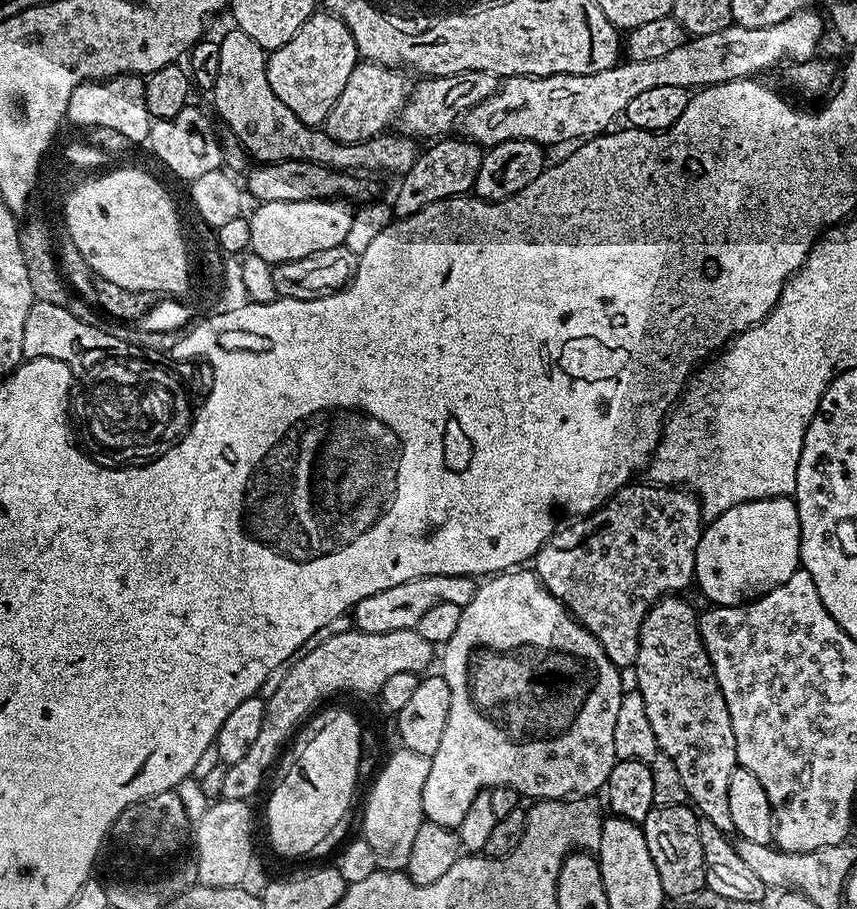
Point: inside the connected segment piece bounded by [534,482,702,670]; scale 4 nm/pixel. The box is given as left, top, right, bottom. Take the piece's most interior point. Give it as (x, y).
(609, 568)

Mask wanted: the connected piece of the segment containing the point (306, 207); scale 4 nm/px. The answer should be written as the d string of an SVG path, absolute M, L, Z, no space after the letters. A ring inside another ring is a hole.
M343 198L266 202L255 207L248 216L250 252L273 266L310 258L310 254L322 254L322 250L334 250L334 246L343 244L354 213L353 205Z

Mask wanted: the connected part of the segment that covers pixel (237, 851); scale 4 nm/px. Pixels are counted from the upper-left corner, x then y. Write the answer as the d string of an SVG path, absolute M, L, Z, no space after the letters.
M221 800L209 803L206 814L194 824L196 880L215 888L239 888L252 864L252 812L249 801Z

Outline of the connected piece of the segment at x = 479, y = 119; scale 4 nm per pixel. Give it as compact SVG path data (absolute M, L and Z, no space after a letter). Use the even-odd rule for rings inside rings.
M805 10L786 18L786 22L778 22L765 28L747 28L731 24L726 30L718 30L718 34L693 36L685 39L682 46L662 54L662 58L653 58L647 62L634 62L625 59L610 70L602 70L598 74L574 74L573 76L509 76L497 87L496 93L486 102L478 102L458 121L459 135L465 140L479 144L487 150L511 140L529 140L541 146L548 144L564 144L567 140L580 142L585 138L601 135L613 127L612 120L620 120L626 106L638 94L657 86L678 86L685 90L699 90L709 84L721 84L731 80L742 80L764 74L767 68L775 66L779 60L793 56L793 61L811 60L817 55L816 47L824 36L824 20L816 10Z

